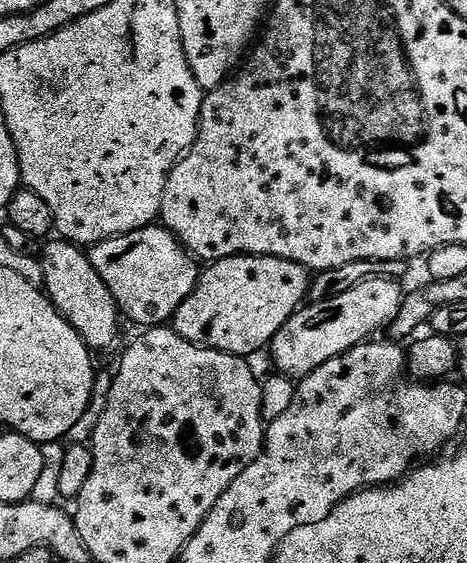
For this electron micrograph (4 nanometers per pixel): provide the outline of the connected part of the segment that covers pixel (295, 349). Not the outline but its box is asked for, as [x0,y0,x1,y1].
[272,276,404,380]

